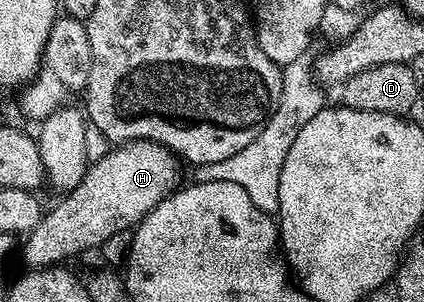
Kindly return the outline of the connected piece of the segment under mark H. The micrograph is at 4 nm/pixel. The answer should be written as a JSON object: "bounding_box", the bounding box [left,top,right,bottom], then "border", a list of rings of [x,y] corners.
{"bounding_box":[23,140,181,268],"border":[[[136,140],[134,142],[124,142],[111,148],[104,158],[99,158],[90,163],[87,174],[73,188],[62,195],[63,198],[51,211],[49,209],[42,215],[40,221],[31,229],[31,233],[26,235],[23,246],[23,258],[31,268],[40,266],[53,266],[66,263],[66,258],[71,258],[74,254],[79,254],[82,250],[98,251],[113,236],[113,232],[131,230],[139,225],[139,222],[153,207],[166,198],[168,194],[174,194],[179,182],[179,166],[181,162],[171,151],[164,146],[158,146],[155,142],[146,140]]]}

